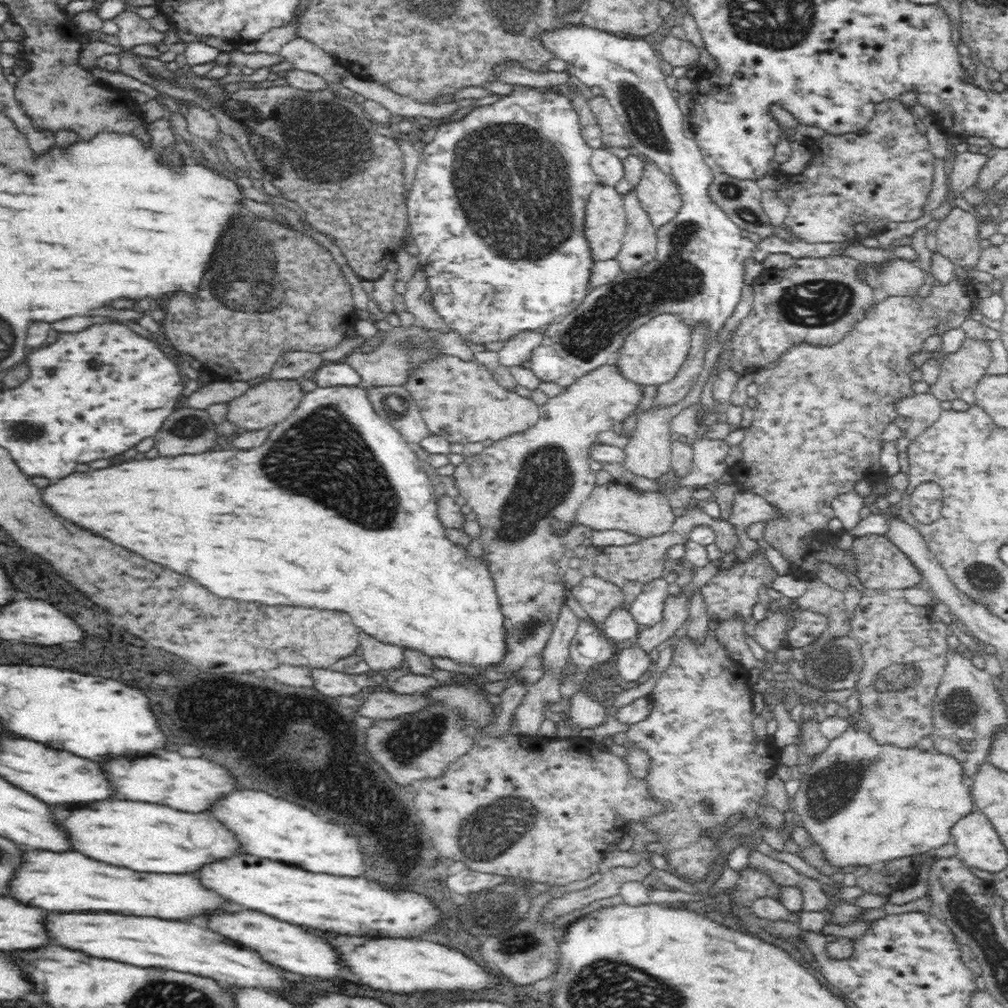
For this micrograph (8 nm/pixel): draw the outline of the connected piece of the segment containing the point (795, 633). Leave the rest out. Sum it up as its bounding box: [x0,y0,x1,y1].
[785,607,828,648]

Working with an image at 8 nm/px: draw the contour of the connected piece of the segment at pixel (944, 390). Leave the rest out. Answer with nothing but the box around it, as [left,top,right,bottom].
[929,336,993,402]

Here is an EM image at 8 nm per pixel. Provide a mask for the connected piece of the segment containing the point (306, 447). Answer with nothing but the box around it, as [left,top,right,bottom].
[42,386,505,667]

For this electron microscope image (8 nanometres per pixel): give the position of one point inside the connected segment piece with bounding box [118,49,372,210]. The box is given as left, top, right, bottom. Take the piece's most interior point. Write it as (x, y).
(311, 132)

